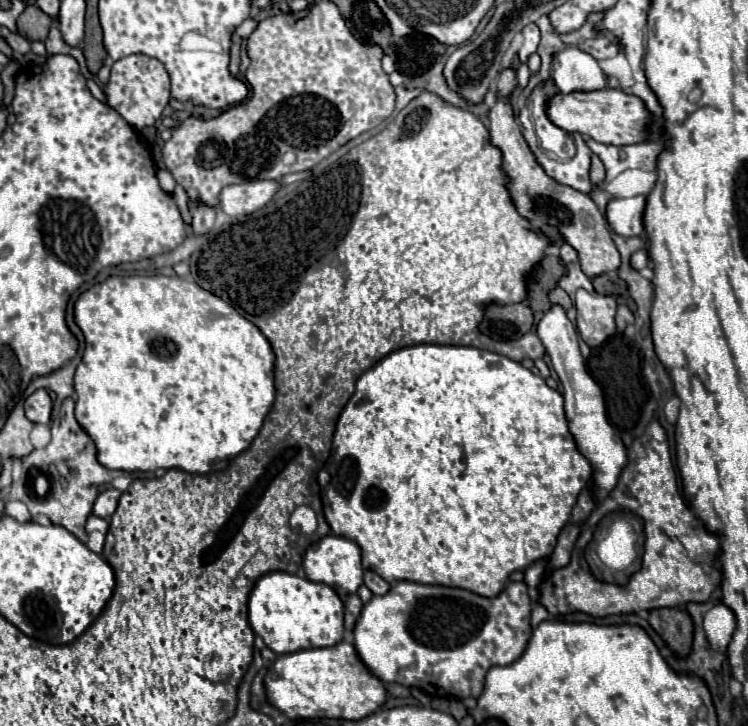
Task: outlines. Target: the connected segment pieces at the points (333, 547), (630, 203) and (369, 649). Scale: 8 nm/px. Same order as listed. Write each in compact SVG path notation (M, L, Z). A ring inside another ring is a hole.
M327 534L319 542L311 544L303 556L303 570L305 576L313 582L321 582L331 586L343 600L349 594L355 594L357 588L363 584L363 566L361 566L361 550L353 540Z
M647 196L633 198L615 198L607 204L607 220L611 228L621 236L641 236L643 228L643 212L645 212Z
M397 582L383 596L373 596L361 610L353 626L353 646L357 656L381 682L397 682L403 686L421 688L433 696L477 698L485 686L485 674L491 666L505 666L515 662L531 634L531 596L525 582L509 582L507 588L495 596L485 598L463 588L427 586L417 582Z

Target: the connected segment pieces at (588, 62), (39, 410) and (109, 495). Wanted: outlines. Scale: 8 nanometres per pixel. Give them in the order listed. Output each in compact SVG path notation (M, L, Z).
M569 46L553 58L553 80L563 94L593 92L607 86L607 76L599 62L583 50Z
M35 390L31 396L27 396L25 404L25 416L35 422L35 424L47 424L51 418L51 410L53 410L53 402L47 394L47 390Z
M109 488L109 490L101 492L101 494L97 496L97 500L95 500L93 514L95 514L95 516L99 516L99 518L109 520L109 518L111 518L111 514L115 512L115 508L117 508L119 496L121 496L121 492L119 492L119 490L115 490L115 488Z

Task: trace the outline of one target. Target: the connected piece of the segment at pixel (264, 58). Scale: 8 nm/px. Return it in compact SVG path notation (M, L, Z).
M319 2L319 4L309 6L303 12L289 12L289 14L279 14L279 16L265 18L263 22L259 22L259 28L247 38L247 54L251 58L251 66L245 72L245 80L247 80L247 84L251 88L249 98L243 100L241 104L229 108L227 112L219 114L213 120L201 120L201 118L193 118L193 116L187 118L177 128L173 128L173 136L163 146L163 162L165 162L165 166L171 172L171 176L175 178L175 182L185 188L191 202L205 202L207 206L217 206L219 204L219 192L225 186L241 184L241 182L249 182L249 180L279 180L281 176L289 174L289 172L309 170L315 164L319 164L321 160L325 160L329 154L339 150L343 144L357 138L361 132L379 126L395 110L395 98L393 98L395 90L393 90L393 86L389 82L389 76L381 68L381 58L383 58L381 46L357 42L357 38L353 38L353 34L349 32L343 16L339 14L339 10L337 10L337 6L333 2Z

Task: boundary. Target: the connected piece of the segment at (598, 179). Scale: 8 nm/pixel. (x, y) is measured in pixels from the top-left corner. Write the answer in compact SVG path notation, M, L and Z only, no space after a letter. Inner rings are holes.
M593 154L591 157L590 180L592 186L599 186L605 180L606 172L600 158Z

